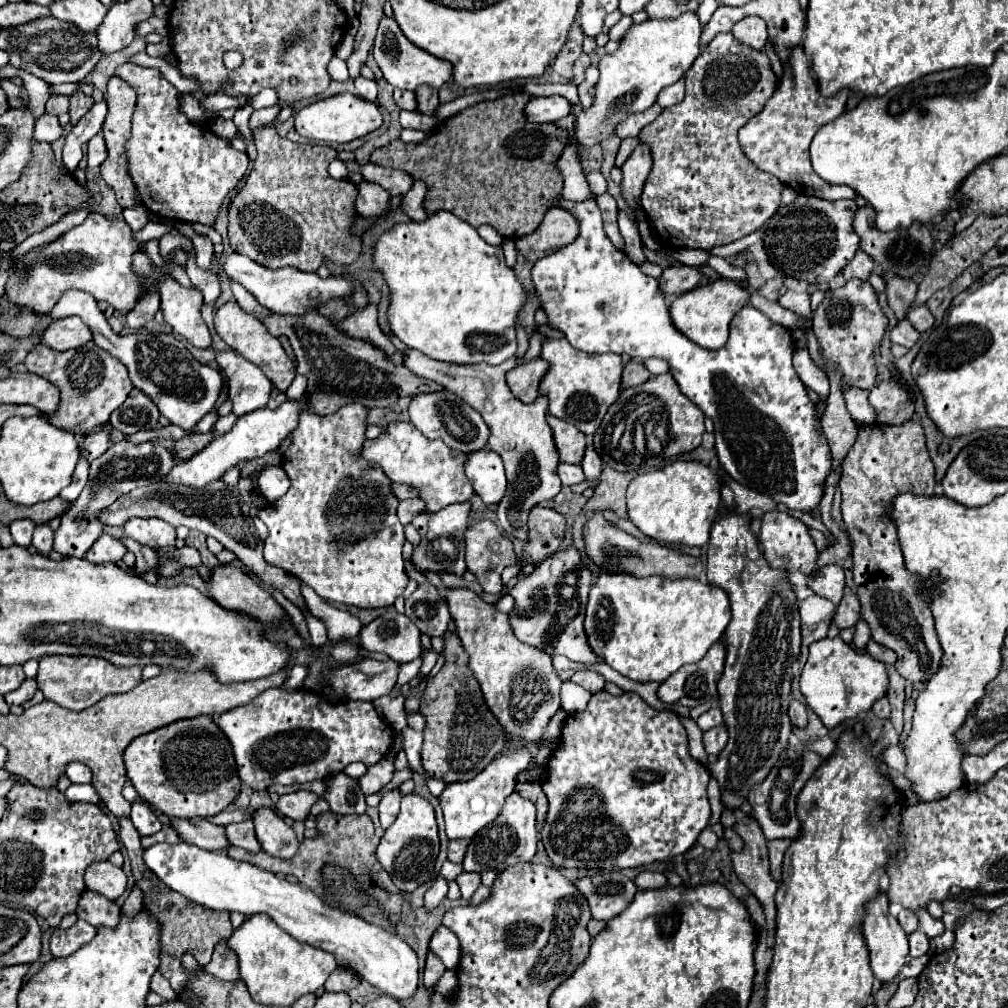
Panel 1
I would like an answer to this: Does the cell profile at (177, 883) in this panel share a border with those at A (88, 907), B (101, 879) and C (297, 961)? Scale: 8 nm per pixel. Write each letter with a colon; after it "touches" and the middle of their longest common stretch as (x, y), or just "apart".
A: apart
B: apart
C: touches (294, 938)

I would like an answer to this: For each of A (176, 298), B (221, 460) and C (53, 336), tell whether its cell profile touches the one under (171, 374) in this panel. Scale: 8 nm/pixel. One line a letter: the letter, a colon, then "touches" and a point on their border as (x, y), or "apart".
A: touches (180, 337)
B: apart
C: touches (80, 319)

